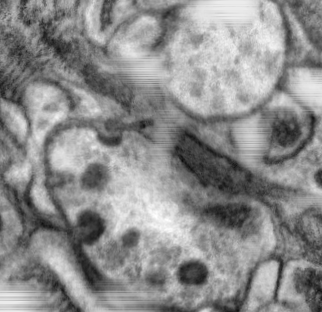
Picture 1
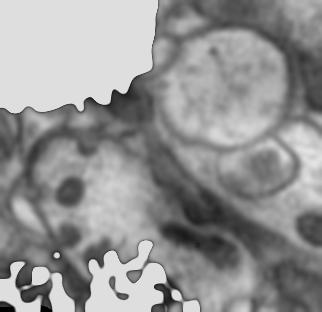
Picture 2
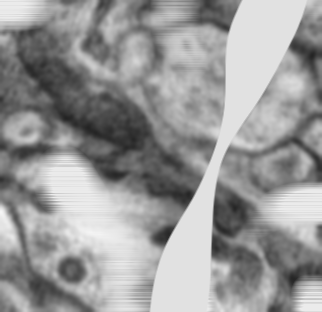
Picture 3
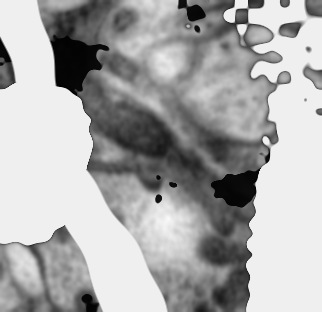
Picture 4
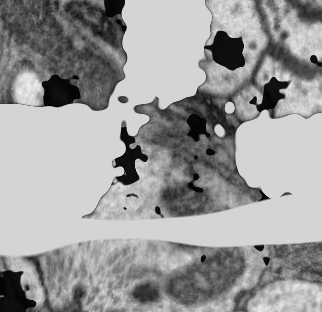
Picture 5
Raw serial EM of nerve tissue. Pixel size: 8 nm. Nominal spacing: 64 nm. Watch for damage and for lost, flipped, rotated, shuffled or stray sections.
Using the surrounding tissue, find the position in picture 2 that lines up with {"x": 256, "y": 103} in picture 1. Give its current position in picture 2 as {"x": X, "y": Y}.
{"x": 240, "y": 140}

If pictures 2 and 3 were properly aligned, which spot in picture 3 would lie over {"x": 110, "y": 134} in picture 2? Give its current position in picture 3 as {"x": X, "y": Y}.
{"x": 92, "y": 153}

